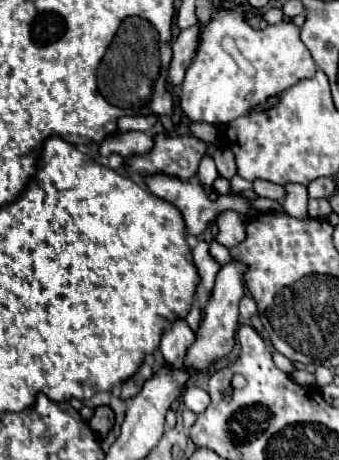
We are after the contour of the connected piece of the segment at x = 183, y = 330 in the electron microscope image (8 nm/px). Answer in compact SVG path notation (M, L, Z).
M177 320L169 332L163 334L161 338L161 354L167 366L175 368L175 370L185 370L185 354L189 350L189 346L195 342L195 334L193 330L187 326L185 320Z

